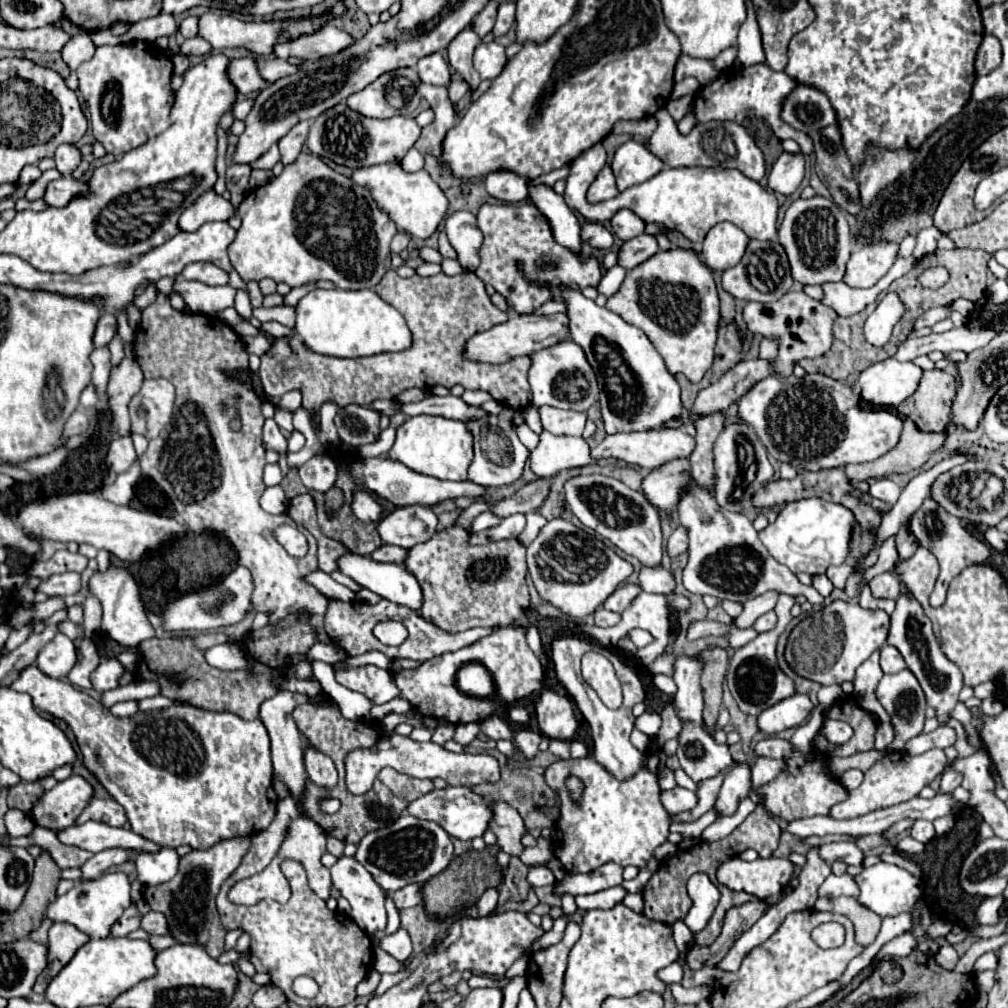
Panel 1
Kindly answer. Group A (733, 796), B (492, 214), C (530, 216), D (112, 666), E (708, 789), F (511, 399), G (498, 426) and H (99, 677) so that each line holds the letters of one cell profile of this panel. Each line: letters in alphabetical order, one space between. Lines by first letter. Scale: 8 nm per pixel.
A
B C
D H
E
F
G

